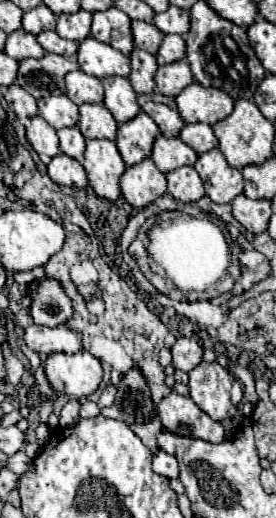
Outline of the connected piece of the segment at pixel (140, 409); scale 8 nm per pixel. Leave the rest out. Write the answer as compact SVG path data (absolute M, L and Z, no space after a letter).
M131 369L117 389L113 407L101 409L103 417L119 419L123 423L147 423L155 415L155 405L151 401L149 385L139 369Z

